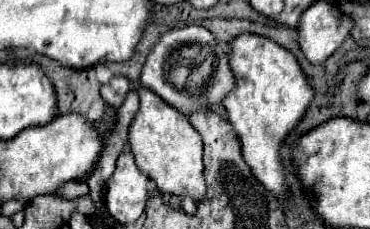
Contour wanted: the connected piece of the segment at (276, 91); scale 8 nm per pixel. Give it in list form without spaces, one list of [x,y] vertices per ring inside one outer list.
[[[239,33],[229,43],[229,67],[235,77],[235,87],[225,95],[225,113],[235,135],[241,139],[241,151],[267,191],[285,195],[283,165],[279,163],[279,141],[299,123],[311,103],[313,89],[309,87],[297,59],[267,37],[255,33]]]

